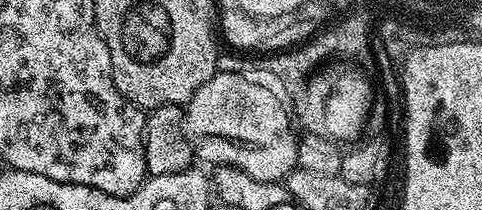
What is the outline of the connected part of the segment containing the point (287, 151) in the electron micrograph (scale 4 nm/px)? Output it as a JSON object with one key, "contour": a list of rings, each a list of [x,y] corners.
{"contour":[[[223,72],[211,77],[184,104],[185,135],[193,147],[198,160],[222,167],[238,167],[243,173],[251,173],[259,181],[272,183],[284,180],[285,176],[297,166],[297,140],[289,128],[289,115],[285,107],[261,83],[252,83],[252,78],[244,74]]]}

